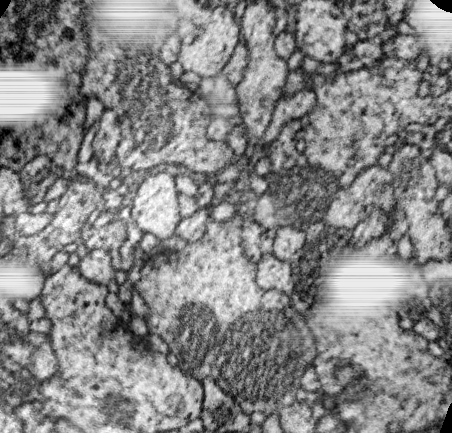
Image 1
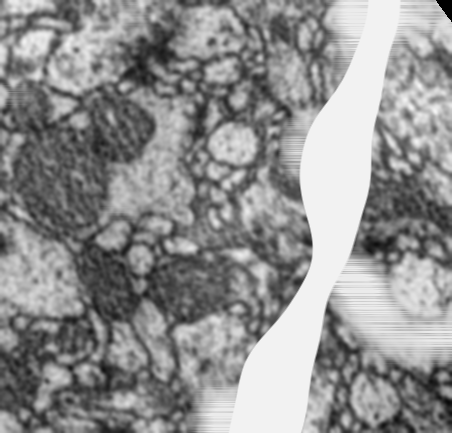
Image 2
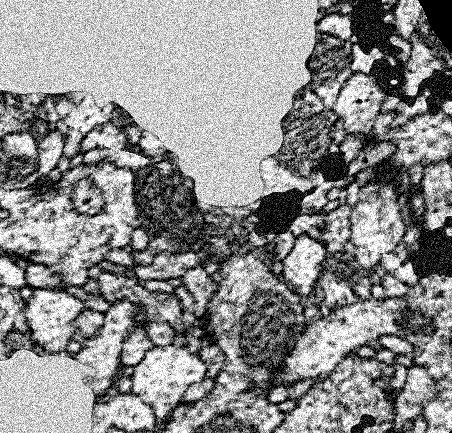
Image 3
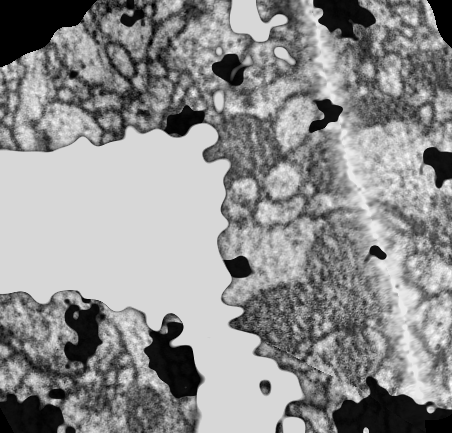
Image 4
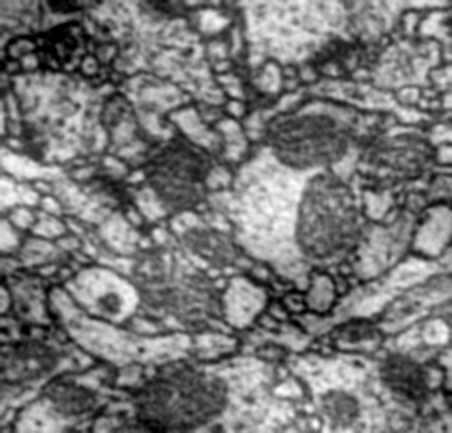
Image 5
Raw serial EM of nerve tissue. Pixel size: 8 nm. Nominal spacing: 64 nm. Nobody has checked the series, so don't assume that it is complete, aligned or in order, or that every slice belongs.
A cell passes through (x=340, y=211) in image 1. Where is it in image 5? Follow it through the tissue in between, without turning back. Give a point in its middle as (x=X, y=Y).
(x=199, y=133)

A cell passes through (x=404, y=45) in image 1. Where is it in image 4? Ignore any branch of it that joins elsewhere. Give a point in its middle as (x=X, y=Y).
(x=171, y=2)

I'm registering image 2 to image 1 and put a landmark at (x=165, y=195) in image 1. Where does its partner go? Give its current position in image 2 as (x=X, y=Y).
(x=234, y=157)

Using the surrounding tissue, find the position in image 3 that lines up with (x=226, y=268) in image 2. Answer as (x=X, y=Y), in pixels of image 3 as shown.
(x=183, y=231)

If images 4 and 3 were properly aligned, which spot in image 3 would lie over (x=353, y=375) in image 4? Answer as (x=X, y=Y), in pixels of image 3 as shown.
(x=346, y=61)

